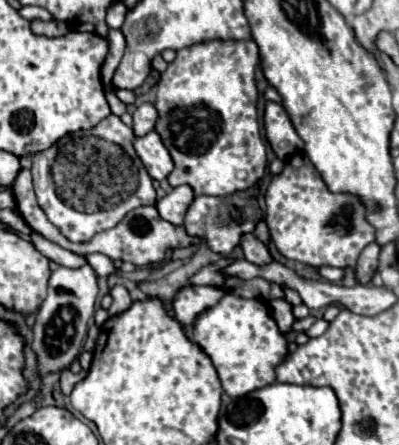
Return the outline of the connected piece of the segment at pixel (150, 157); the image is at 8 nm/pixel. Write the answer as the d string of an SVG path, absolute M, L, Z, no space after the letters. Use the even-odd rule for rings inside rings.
M150 131L144 137L136 137L134 147L136 147L136 153L142 159L146 171L152 179L162 181L174 169L172 157L170 157L168 149L164 147L164 143L156 131Z

